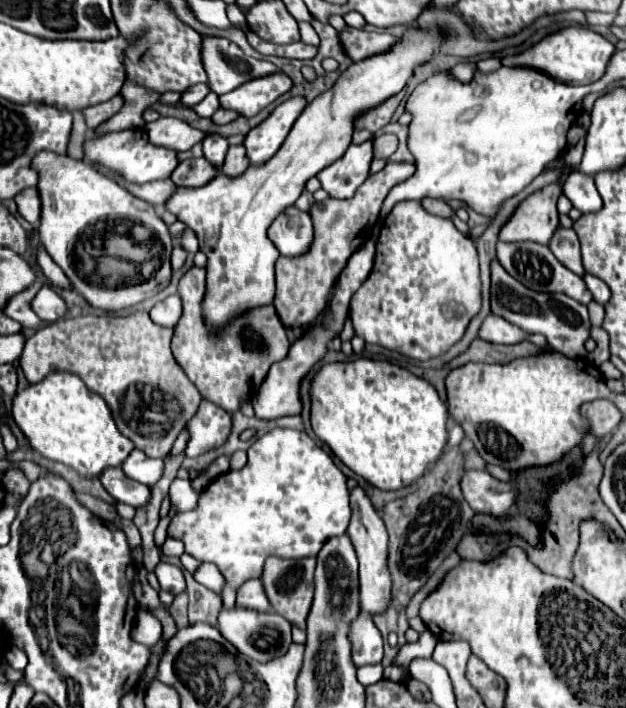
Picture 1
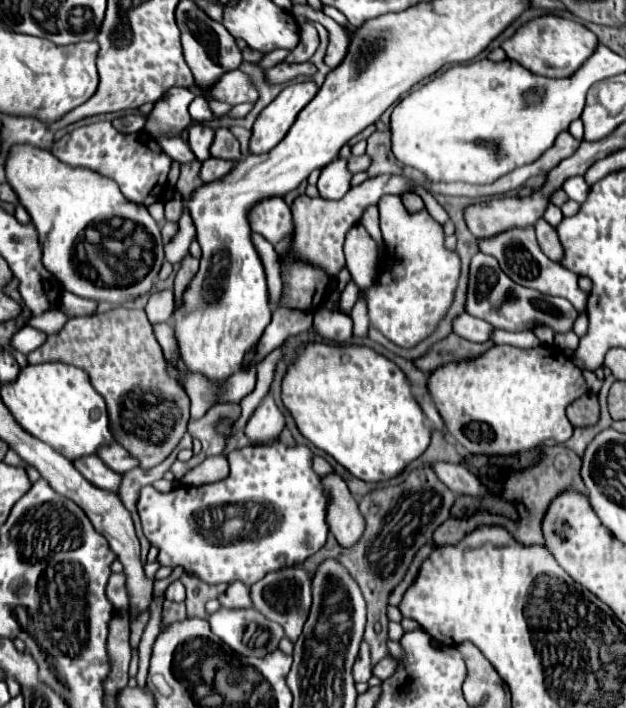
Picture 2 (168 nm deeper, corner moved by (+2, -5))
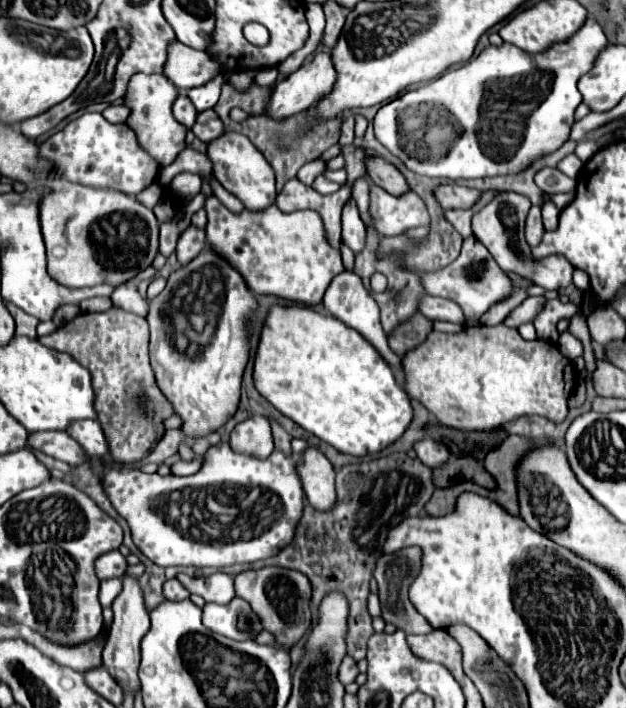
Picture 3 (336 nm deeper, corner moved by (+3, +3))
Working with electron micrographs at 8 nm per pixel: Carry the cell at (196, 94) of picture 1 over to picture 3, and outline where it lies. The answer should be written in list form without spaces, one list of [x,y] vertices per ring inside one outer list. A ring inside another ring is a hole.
[[[137,73],[133,75],[133,79],[129,79],[129,91],[125,91],[125,105],[129,107],[129,119],[125,121],[137,135],[137,143],[141,143],[141,149],[149,151],[149,155],[153,155],[153,159],[157,159],[157,163],[161,167],[167,167],[175,161],[175,157],[187,147],[185,143],[185,135],[187,135],[187,127],[181,127],[181,123],[177,123],[177,119],[171,113],[171,105],[177,99],[179,91],[173,83],[169,83],[169,79],[165,75],[145,75],[145,73]]]

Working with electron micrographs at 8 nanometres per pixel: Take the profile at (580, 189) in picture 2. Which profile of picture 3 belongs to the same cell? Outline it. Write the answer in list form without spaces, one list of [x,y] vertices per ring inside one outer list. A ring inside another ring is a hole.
[[[571,153],[571,155],[567,155],[567,157],[563,157],[561,161],[559,161],[559,165],[557,165],[565,175],[569,175],[569,177],[577,177],[579,175],[579,171],[581,171],[581,167],[583,167],[583,163],[579,161],[579,157],[575,155],[575,153]]]

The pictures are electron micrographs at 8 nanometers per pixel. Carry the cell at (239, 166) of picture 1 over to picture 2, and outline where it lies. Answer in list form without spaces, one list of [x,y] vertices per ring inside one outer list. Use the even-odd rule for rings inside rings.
[[[218,129],[216,131],[214,143],[210,147],[210,153],[212,153],[212,157],[226,159],[226,161],[232,161],[232,163],[236,163],[236,161],[242,159],[240,143],[236,141],[236,137],[228,129]]]

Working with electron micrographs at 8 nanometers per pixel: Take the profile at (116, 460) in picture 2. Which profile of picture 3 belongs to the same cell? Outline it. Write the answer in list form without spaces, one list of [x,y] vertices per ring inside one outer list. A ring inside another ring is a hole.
[[[81,419],[77,423],[71,423],[69,425],[69,431],[67,431],[73,439],[77,439],[77,443],[81,443],[81,447],[89,453],[89,455],[99,455],[99,457],[105,457],[109,453],[109,447],[107,447],[107,441],[105,441],[105,435],[103,435],[103,429],[99,425],[97,419]]]

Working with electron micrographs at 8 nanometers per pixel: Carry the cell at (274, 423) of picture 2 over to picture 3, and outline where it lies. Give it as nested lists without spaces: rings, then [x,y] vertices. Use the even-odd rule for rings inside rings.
[[[261,415],[239,423],[231,431],[229,445],[233,451],[243,455],[257,455],[257,459],[267,459],[273,453],[273,437],[269,421]]]

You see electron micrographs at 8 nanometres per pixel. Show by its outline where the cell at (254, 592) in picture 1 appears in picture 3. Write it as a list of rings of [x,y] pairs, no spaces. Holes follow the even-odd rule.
[[[213,573],[209,577],[189,577],[189,575],[177,575],[177,579],[195,595],[201,595],[207,603],[219,603],[225,605],[229,599],[235,597],[233,589],[233,577],[225,573]]]

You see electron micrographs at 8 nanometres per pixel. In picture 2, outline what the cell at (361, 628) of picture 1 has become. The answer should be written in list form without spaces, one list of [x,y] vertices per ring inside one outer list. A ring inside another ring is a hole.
[[[366,641],[360,643],[360,653],[354,663],[354,681],[368,681],[372,677],[372,663],[370,663],[370,647]]]

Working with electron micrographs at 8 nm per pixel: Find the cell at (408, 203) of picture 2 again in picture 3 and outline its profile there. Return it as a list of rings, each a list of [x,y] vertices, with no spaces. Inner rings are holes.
[[[365,155],[365,167],[367,167],[367,177],[371,179],[371,183],[383,187],[391,195],[403,195],[405,191],[409,191],[405,177],[383,157]]]

